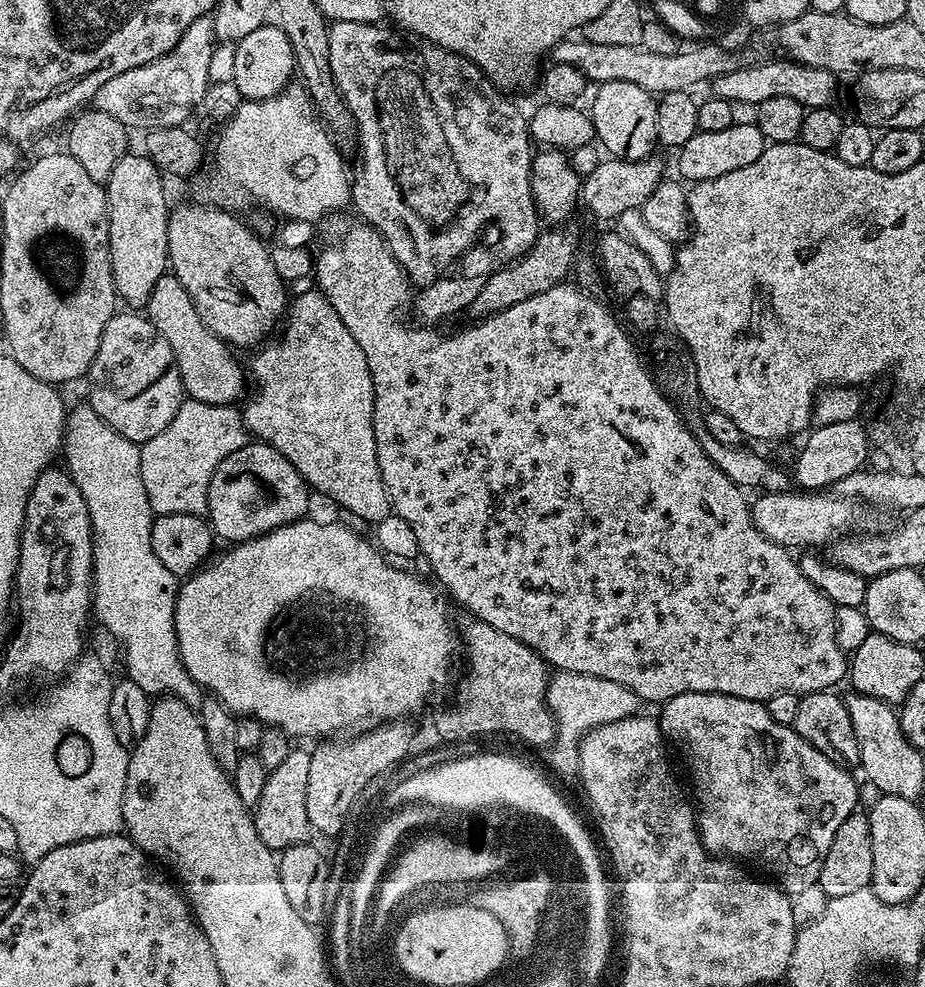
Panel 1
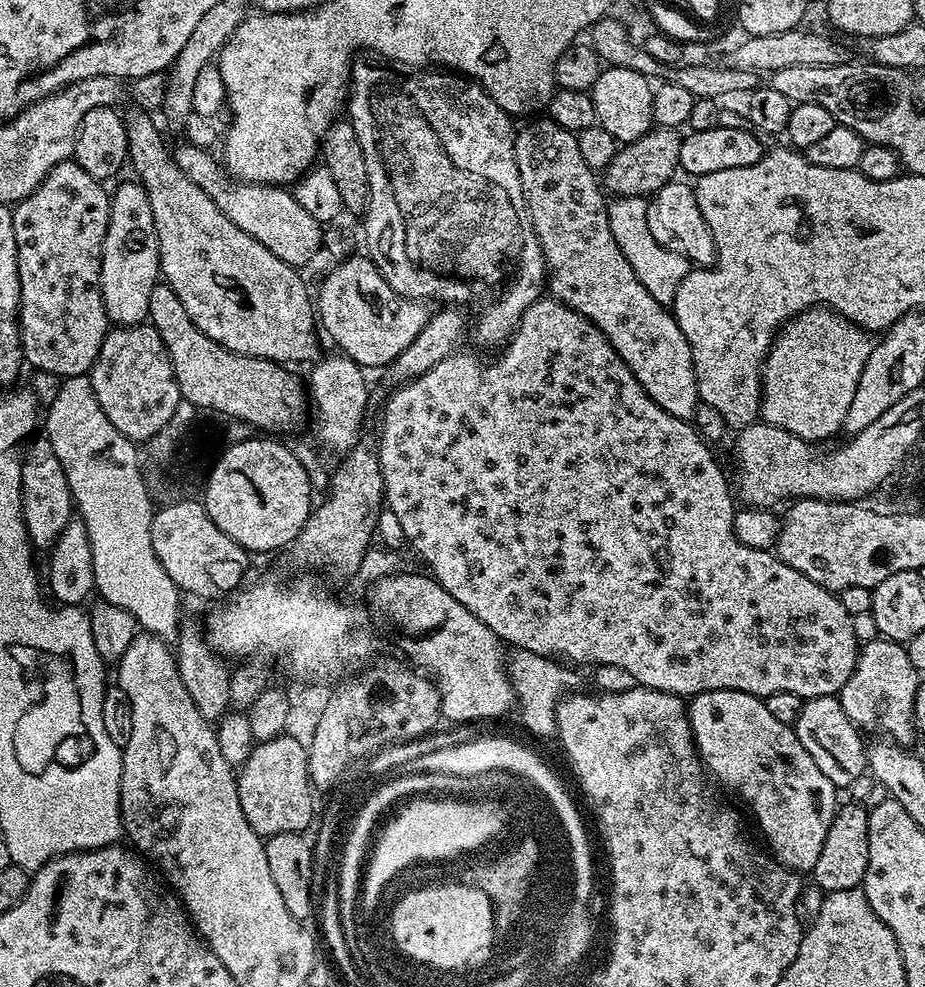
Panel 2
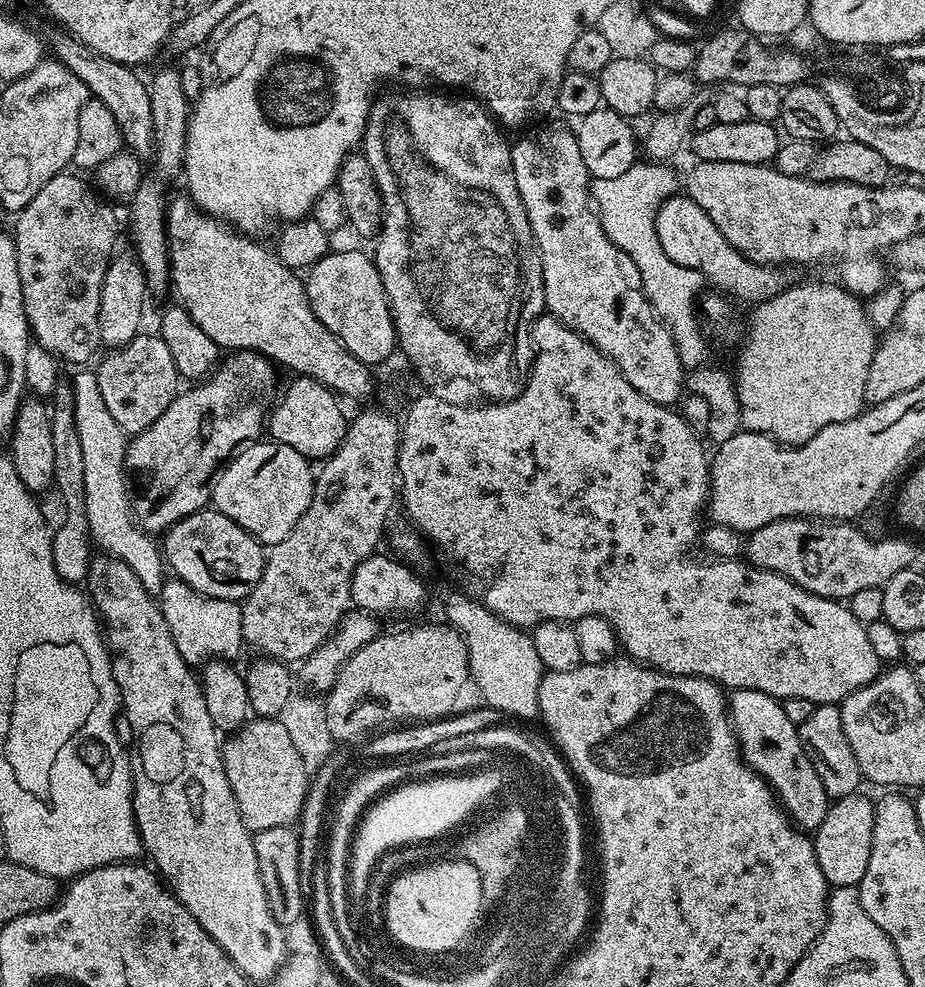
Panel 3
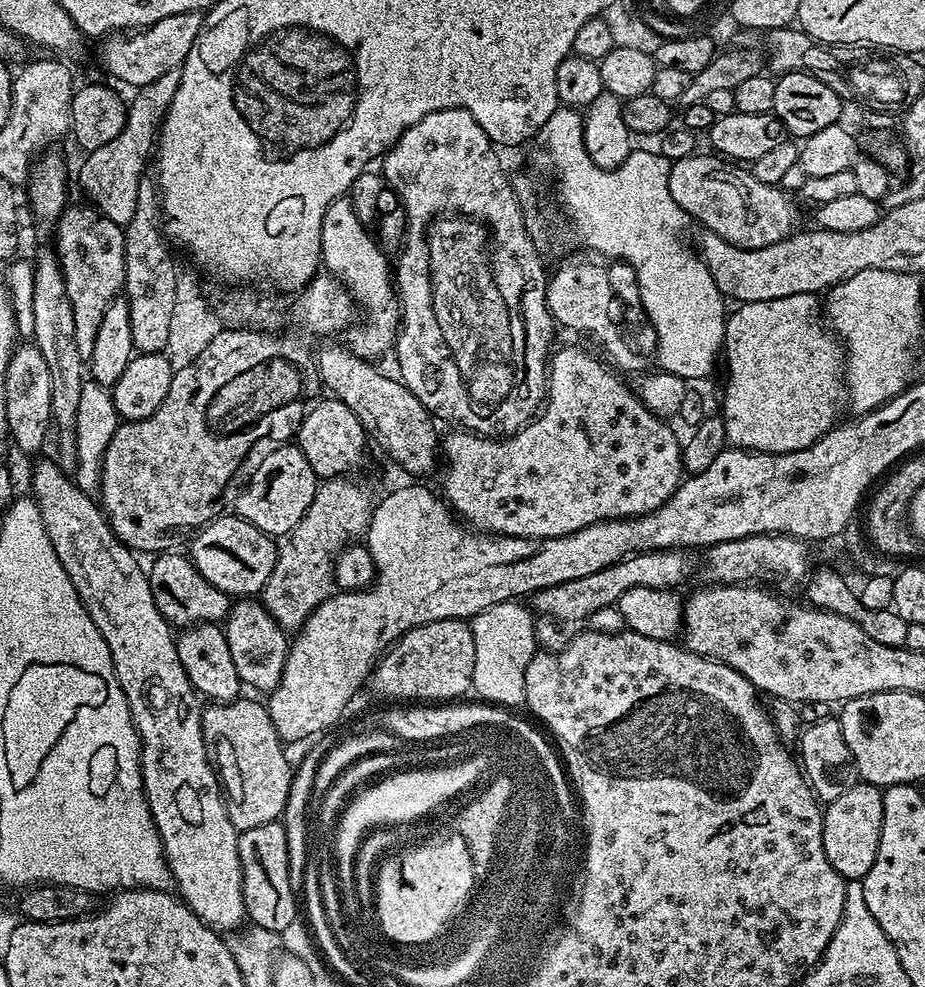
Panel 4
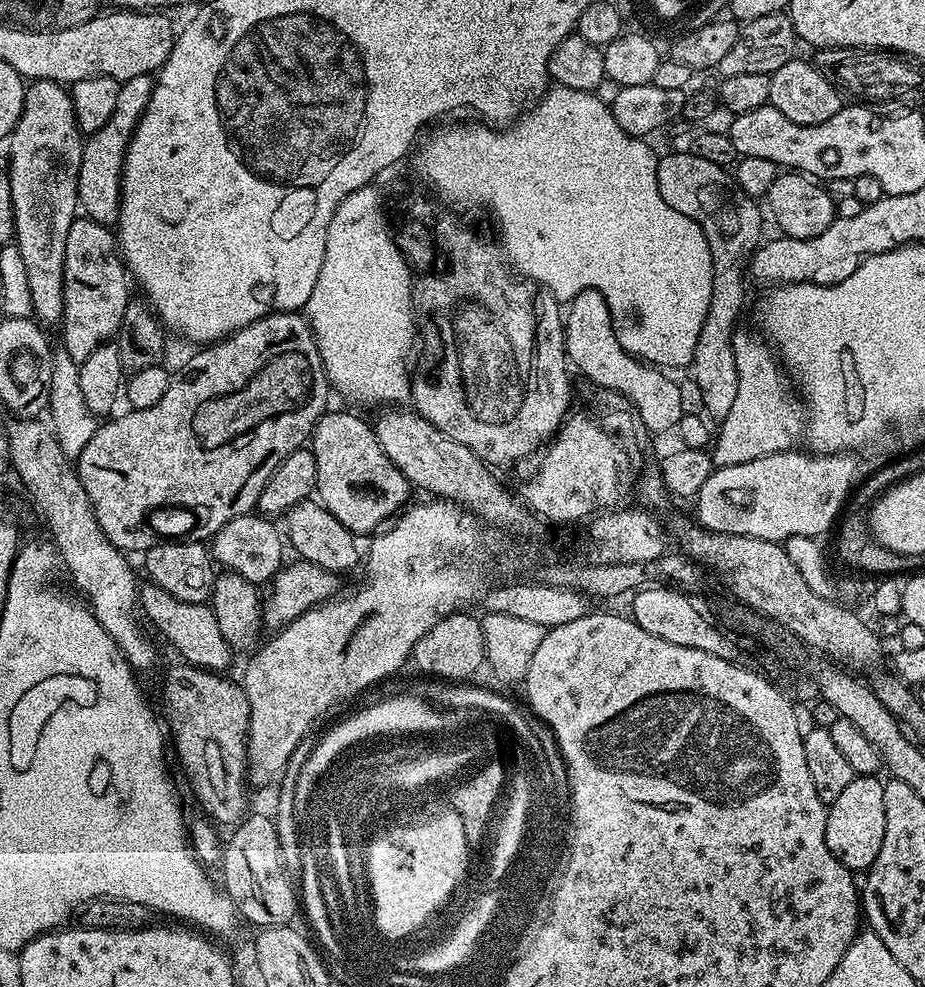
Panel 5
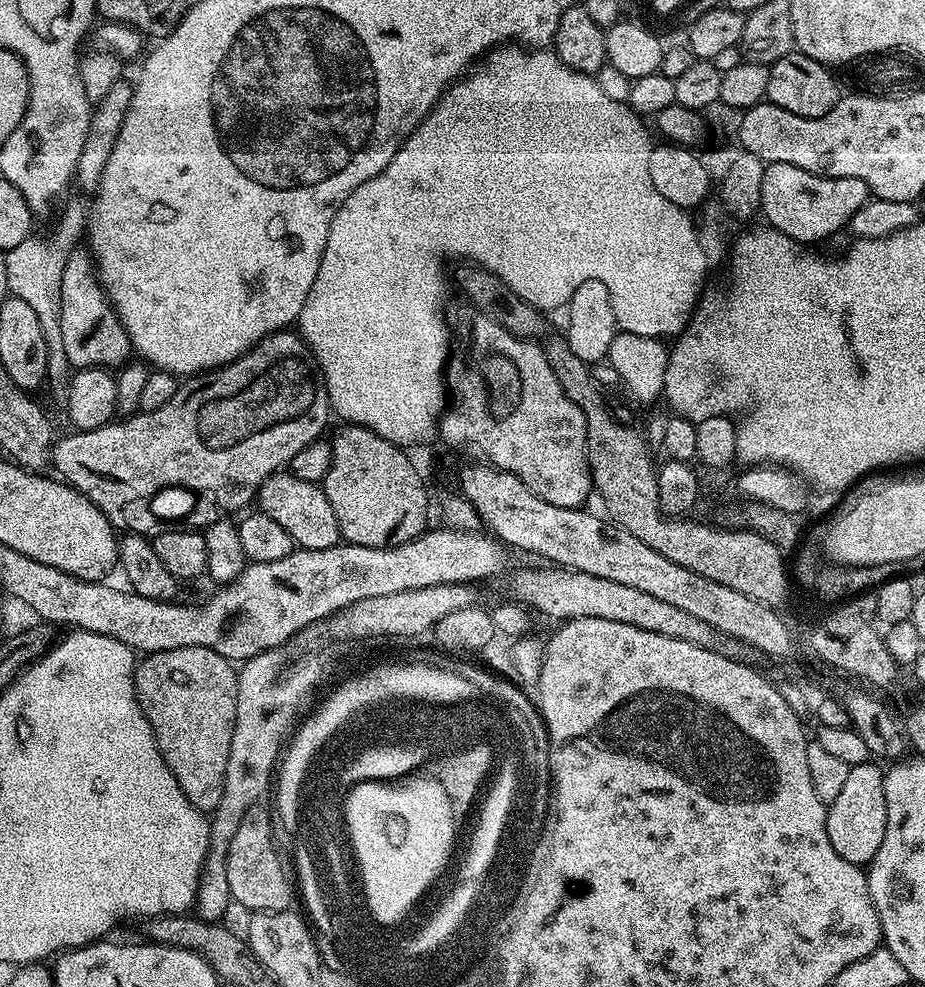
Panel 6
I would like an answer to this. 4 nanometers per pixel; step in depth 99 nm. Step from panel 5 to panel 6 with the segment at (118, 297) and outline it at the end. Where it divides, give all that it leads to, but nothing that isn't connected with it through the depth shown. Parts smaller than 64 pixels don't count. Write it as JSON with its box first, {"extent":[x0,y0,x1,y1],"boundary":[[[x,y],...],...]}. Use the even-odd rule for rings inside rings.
{"extent":[62,251,134,370],"boundary":[[[83,251],[70,254],[62,274],[62,346],[66,346],[66,358],[73,369],[116,370],[129,363],[134,349],[112,301],[104,291],[91,255]]]}

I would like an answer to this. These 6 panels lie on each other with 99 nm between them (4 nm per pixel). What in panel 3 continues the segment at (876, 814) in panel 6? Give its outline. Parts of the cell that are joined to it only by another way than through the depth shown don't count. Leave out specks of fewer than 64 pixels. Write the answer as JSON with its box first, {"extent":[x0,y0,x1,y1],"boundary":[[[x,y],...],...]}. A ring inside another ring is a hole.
{"extent":[814,791,875,888],"boundary":[[[859,791],[851,792],[837,800],[832,800],[828,805],[822,822],[814,830],[814,854],[818,858],[818,866],[822,866],[822,874],[832,888],[854,888],[860,885],[866,874],[866,866],[870,866],[870,846],[874,842],[874,814],[875,803],[866,797],[860,796]]]}

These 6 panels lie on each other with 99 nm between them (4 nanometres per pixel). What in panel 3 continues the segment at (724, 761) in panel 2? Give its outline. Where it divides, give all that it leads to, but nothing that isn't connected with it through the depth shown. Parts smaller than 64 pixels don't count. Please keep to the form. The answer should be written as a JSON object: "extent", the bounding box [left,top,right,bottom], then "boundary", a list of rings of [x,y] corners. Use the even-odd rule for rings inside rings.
{"extent":[727,688,830,830],"boundary":[[[737,688],[727,697],[728,715],[732,725],[732,731],[736,734],[736,742],[740,745],[740,755],[744,757],[744,763],[753,768],[757,776],[760,776],[768,784],[768,787],[776,793],[776,799],[781,808],[788,813],[793,824],[804,830],[815,830],[822,822],[826,814],[830,798],[806,754],[800,748],[800,734],[798,725],[786,718],[786,710],[783,703],[775,696],[767,696],[758,690],[746,690]]]}

